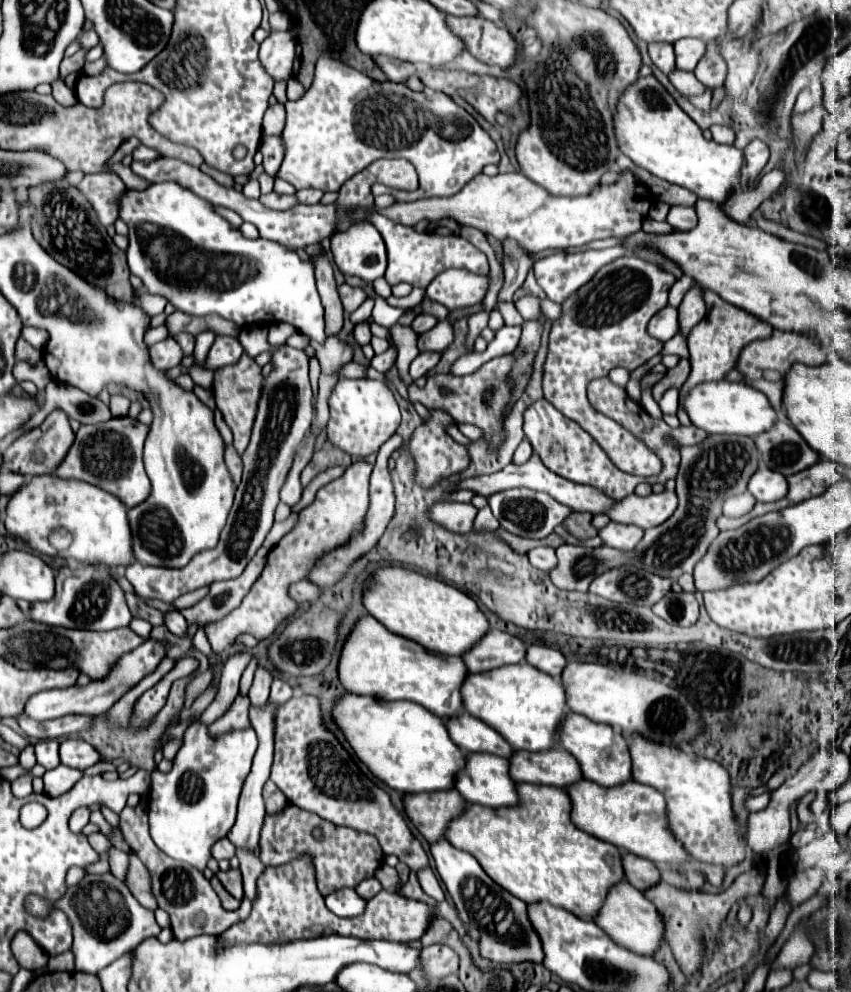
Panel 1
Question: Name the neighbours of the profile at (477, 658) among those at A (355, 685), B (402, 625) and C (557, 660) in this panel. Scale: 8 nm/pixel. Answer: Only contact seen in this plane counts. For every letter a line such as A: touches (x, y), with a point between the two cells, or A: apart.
A: touches (465, 664)
B: touches (475, 643)
C: touches (525, 652)

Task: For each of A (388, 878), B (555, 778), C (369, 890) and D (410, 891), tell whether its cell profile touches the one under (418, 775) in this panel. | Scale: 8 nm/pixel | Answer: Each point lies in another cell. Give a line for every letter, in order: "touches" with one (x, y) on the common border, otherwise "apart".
A: apart
B: apart
C: apart
D: apart

